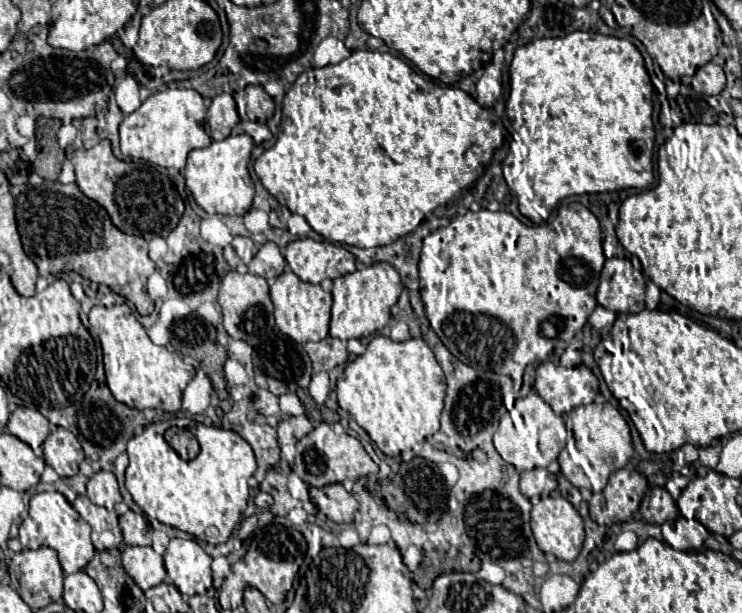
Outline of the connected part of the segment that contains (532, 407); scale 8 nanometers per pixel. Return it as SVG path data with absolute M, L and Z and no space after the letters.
M504 375L500 378L502 385L502 402L509 414L502 415L500 427L494 433L494 447L500 457L520 469L536 469L548 467L556 461L558 453L566 445L566 427L561 416L556 415L551 407L536 393L531 392L526 397L515 399L514 382Z

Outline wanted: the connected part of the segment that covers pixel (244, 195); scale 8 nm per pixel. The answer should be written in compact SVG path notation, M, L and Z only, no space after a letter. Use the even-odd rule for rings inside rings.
M230 135L222 141L212 141L204 149L194 149L188 153L188 163L184 167L186 187L190 189L194 201L208 215L244 215L252 207L254 183L248 173L250 153L254 141L250 135Z

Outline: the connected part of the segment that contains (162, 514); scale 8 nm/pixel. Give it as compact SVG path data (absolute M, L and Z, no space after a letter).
M158 421L158 423L148 423L144 431L128 441L128 457L130 465L126 469L126 489L134 497L136 505L148 515L158 519L164 525L176 527L180 531L190 533L198 541L204 543L226 543L234 527L240 523L242 511L246 509L248 497L250 497L250 487L248 479L256 471L256 459L252 447L234 431L226 431L220 427L206 427L202 423L196 425L196 439L200 443L200 453L196 459L182 461L178 453L166 443L164 433L166 429L172 427L170 421Z

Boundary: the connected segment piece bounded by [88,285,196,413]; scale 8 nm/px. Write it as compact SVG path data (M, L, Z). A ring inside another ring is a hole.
M101 285L98 289L99 302L88 313L90 325L102 343L106 383L114 399L134 409L162 409L176 413L182 403L182 391L196 375L196 369L186 365L178 353L154 345L132 309L125 301L117 302L115 294L109 287Z

